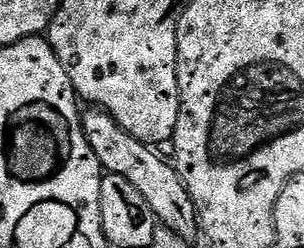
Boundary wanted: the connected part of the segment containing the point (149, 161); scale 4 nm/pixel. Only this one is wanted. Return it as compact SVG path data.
M89 109L89 112L86 110L82 114L81 125L85 128L87 141L95 157L99 157L102 168L110 175L127 177L127 181L131 181L131 185L135 185L139 193L143 193L145 200L159 212L162 220L169 221L172 215L180 213L181 207L190 206L189 193L182 184L181 174L177 172L176 166L168 158L160 159L153 152L156 150L152 146L131 137L131 133L123 130L115 121L115 117L100 109Z

